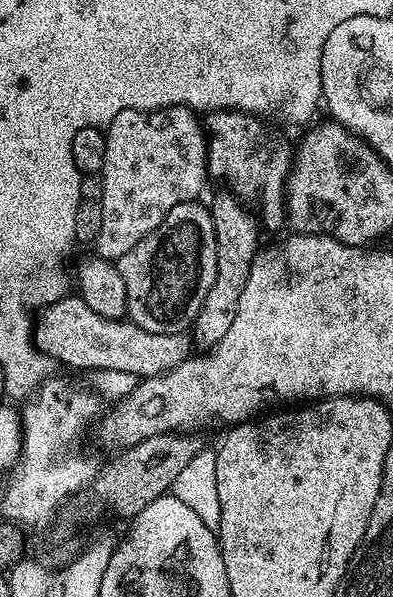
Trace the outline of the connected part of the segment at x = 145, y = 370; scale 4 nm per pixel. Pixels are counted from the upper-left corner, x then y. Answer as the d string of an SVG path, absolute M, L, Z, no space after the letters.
M67 295L55 305L46 306L39 317L42 318L39 321L37 318L32 333L38 348L51 361L70 369L128 371L128 375L139 379L160 377L187 360L192 350L191 338L185 332L157 333L144 331L144 327L129 319L109 321L96 315L96 311L92 311L92 307L77 295Z

